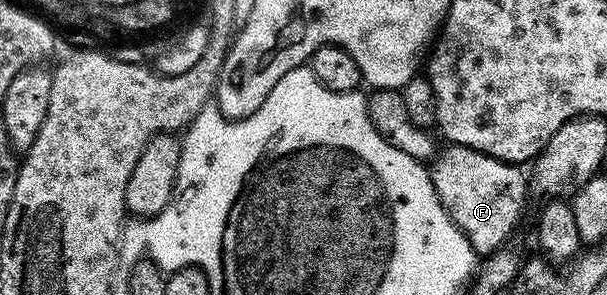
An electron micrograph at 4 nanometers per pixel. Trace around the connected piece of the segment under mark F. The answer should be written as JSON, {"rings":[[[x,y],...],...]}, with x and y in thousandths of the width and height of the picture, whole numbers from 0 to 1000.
{"rings":[[[741,488],[733,502],[707,566],[712,624],[738,732],[761,776],[783,864],[806,868],[839,824],[834,817],[840,790],[852,773],[867,712],[868,593],[858,559],[827,549],[769,495]]]}

